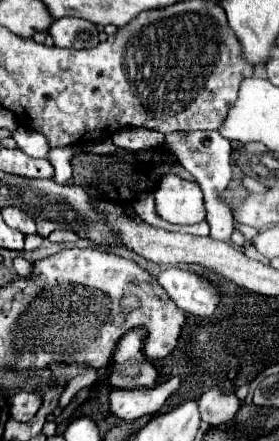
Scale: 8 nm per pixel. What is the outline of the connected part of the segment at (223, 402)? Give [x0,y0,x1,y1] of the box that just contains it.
[199,387,241,425]

